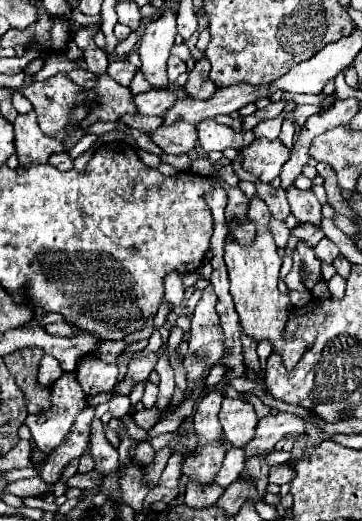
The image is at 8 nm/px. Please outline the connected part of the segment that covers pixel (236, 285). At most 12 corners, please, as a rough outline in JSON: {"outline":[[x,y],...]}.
{"outline":[[261,197],[251,199],[253,245],[225,245],[243,333],[267,339],[287,371],[307,343],[283,337],[291,311],[277,289],[281,257]]}

